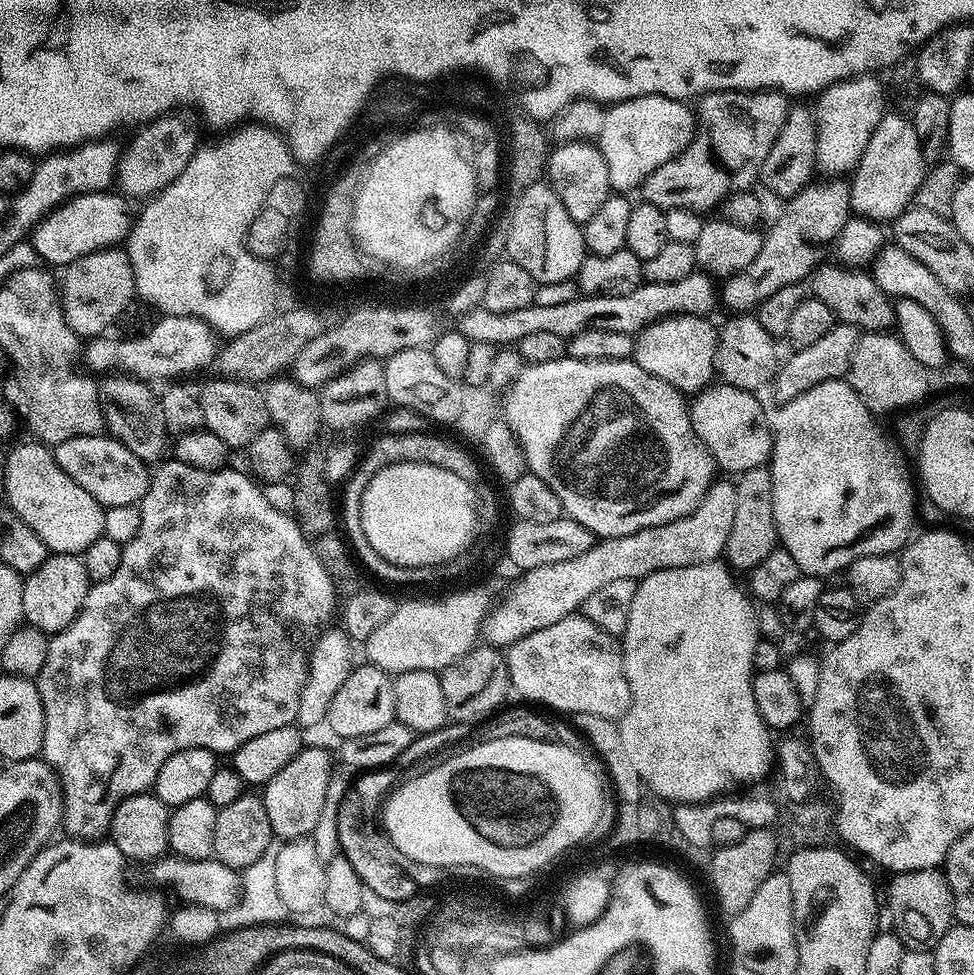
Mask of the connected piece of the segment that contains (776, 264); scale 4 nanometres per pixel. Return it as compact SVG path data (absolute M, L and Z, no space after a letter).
M832 178L828 184L813 182L783 205L780 217L766 232L758 258L738 274L729 276L722 284L722 304L732 314L748 314L758 307L774 290L807 281L825 259L824 251L836 243L836 235L850 218L849 185L843 179Z

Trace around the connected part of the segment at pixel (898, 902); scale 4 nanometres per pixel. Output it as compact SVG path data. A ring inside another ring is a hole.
M927 868L926 870L910 870L909 872L898 872L891 877L888 884L888 912L892 915L891 927L908 950L932 950L936 944L945 936L948 929L953 927L954 917L952 915L952 891L943 871Z

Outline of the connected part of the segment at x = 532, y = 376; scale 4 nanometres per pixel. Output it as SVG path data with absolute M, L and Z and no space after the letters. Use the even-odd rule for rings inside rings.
M565 358L554 362L529 364L525 367L524 373L512 383L511 388L507 389L504 398L502 416L512 425L512 429L516 431L516 436L520 439L520 448L524 451L527 471L542 478L558 494L564 507L564 516L586 526L586 530L590 530L593 537L618 538L626 534L634 534L638 530L646 530L650 526L662 526L666 522L674 522L694 511L704 501L704 495L714 483L718 467L694 430L690 404L685 393L670 386L670 382L662 382L662 378L654 378L654 374L642 370L642 366L638 366L635 359L573 360Z

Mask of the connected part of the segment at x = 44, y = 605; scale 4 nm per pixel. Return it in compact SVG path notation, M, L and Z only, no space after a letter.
M49 555L48 560L42 562L42 566L38 566L38 570L27 573L23 577L23 581L24 620L31 627L45 634L55 634L66 630L70 626L70 622L74 622L74 618L80 613L86 602L86 594L90 587L86 566L79 555Z

